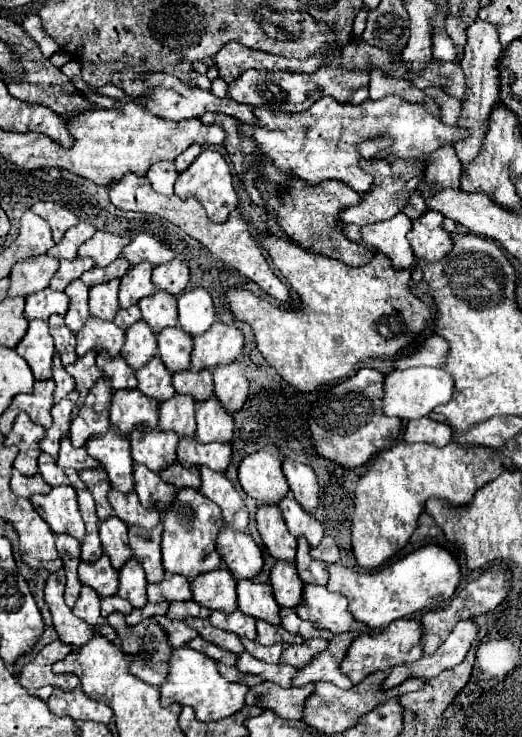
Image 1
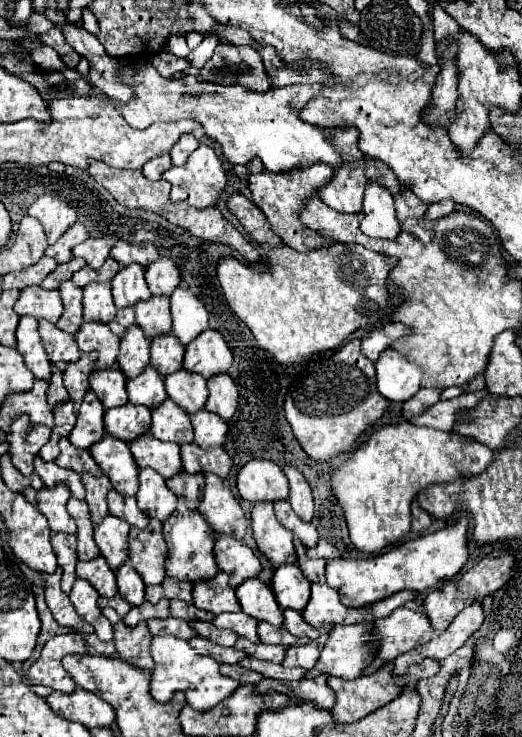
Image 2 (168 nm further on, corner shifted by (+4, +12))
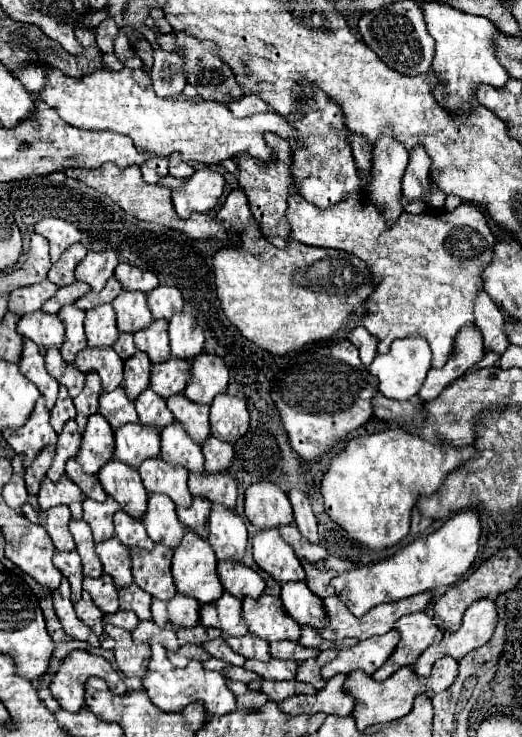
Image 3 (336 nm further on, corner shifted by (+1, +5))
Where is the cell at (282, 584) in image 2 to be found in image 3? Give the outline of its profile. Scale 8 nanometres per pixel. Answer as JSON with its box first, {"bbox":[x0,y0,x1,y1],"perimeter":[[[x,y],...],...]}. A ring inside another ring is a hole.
{"bbox":[281,581,327,629],"perimeter":[[[291,581],[281,587],[281,601],[285,611],[301,625],[307,623],[315,629],[327,625],[323,601],[317,595],[311,595],[309,587],[303,581]]]}

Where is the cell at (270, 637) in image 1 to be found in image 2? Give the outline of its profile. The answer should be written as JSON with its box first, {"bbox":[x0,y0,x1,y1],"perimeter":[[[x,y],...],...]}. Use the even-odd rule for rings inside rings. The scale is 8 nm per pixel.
{"bbox":[258,622,310,646],"perimeter":[[[260,622],[258,624],[258,634],[260,634],[260,642],[264,644],[282,644],[282,646],[304,646],[310,640],[308,638],[296,638],[292,636],[284,626],[282,628],[274,628],[268,622]]]}

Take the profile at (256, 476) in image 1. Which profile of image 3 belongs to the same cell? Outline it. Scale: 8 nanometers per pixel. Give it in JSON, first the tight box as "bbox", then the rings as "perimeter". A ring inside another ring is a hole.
{"bbox":[245,481,293,529],"perimeter":[[[257,481],[245,489],[245,515],[257,529],[293,521],[287,493],[273,481]]]}

